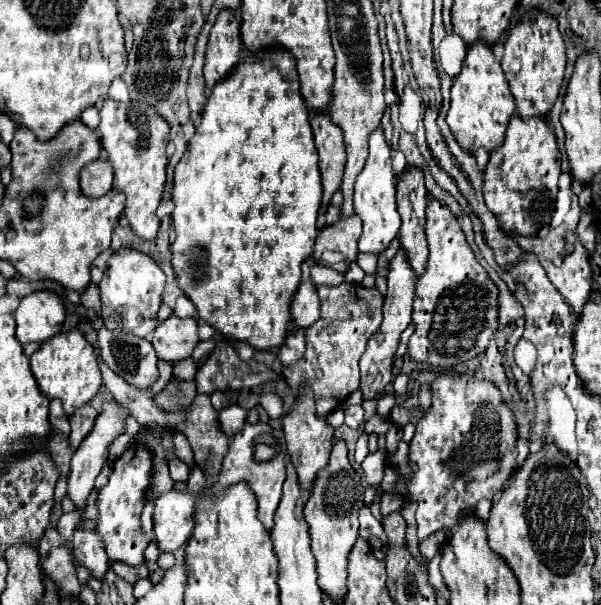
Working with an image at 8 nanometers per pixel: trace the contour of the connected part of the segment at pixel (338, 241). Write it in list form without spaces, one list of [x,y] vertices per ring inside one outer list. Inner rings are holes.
[[[354,214],[350,218],[344,218],[340,216],[338,222],[326,226],[320,236],[316,238],[316,246],[314,246],[314,258],[322,254],[322,250],[338,250],[342,252],[342,256],[352,262],[356,256],[358,256],[358,248],[356,248],[356,242],[362,234],[362,224],[360,224],[360,218]]]

